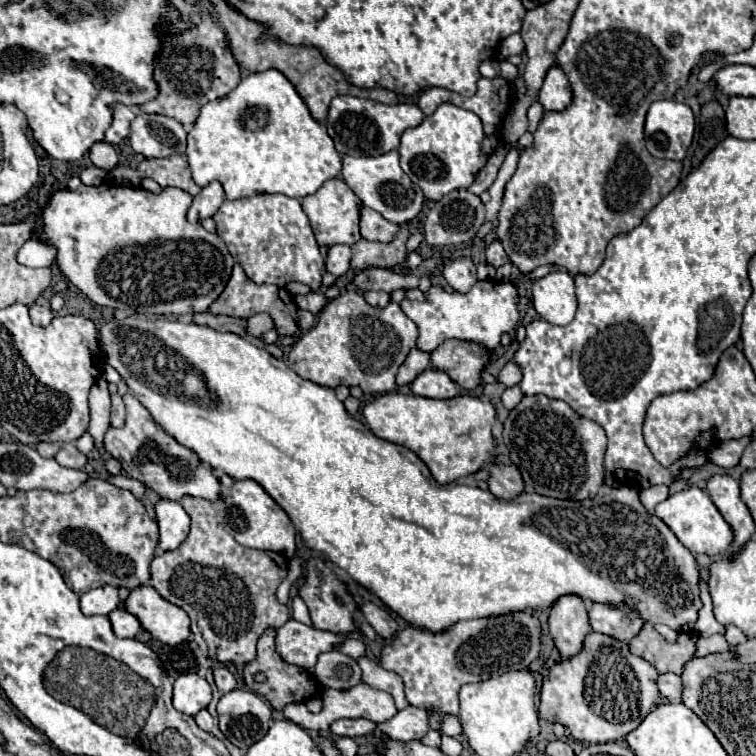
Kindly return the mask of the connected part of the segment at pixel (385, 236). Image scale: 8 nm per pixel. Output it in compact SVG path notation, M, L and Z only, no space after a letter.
M363 207L361 209L361 237L367 241L379 241L379 243L389 243L395 239L399 227L385 221L377 211Z

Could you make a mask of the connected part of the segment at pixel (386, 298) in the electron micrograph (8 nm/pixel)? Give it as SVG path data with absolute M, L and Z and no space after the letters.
M367 291L363 293L363 297L373 307L385 307L391 301L391 293L385 293L385 291Z

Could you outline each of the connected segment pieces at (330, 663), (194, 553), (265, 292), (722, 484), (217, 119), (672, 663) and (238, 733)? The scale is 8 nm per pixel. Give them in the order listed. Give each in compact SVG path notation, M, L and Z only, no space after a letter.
M339 651L321 653L315 665L315 677L319 677L321 685L331 689L351 689L361 681L361 669L353 657L347 657Z
M183 497L183 509L191 517L191 533L187 541L167 553L159 553L151 563L151 585L157 593L181 607L191 619L191 633L195 635L201 651L217 661L249 663L255 659L255 645L267 627L281 627L289 619L289 607L277 603L275 589L287 577L287 561L277 553L265 553L261 549L243 547L233 539L233 531L226 520L226 505L223 497L219 501L205 501L197 497Z
M241 265L233 267L233 273L231 273L231 277L229 277L225 289L223 289L223 293L209 307L209 313L213 313L213 315L229 315L229 317L239 317L239 319L249 319L251 315L257 315L257 313L269 313L271 319L273 319L273 323L275 323L275 329L277 329L279 337L299 333L297 311L299 309L297 309L295 297L285 287L257 285L257 283L253 283L245 275L245 271L241 269Z
M713 475L707 481L707 493L721 511L721 515L725 517L725 521L735 531L735 541L731 545L731 551L741 549L741 545L745 545L755 533L755 523L747 505L741 501L739 483L731 475Z
M269 69L269 71L263 71L263 73L251 73L247 77L243 77L239 81L239 85L225 97L213 101L213 103L207 103L201 107L201 113L193 125L193 129L189 131L187 135L187 161L189 161L189 167L193 171L193 179L199 187L205 187L209 185L211 181L221 181L223 189L225 189L225 195L227 199L241 199L241 197L251 197L251 195L257 195L257 193L283 193L287 197L295 197L295 199L303 199L311 193L315 193L327 179L333 179L341 173L341 157L339 153L335 151L335 145L333 145L333 139L327 135L327 127L325 123L313 119L309 107L305 105L305 101L301 99L301 95L297 93L297 89L293 87L293 83L277 69Z
M645 625L645 629L641 629L641 633L637 637L633 637L633 641L629 643L629 649L633 655L639 655L643 659L647 659L659 673L681 673L683 663L689 661L689 657L695 655L695 643L697 643L697 635L683 631L679 633L677 641L671 643L667 639L663 639L653 625Z
M233 689L219 699L219 729L241 751L257 743L271 727L271 707L249 689Z

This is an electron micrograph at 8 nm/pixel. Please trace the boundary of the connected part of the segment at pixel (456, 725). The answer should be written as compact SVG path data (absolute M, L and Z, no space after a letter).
M443 715L441 717L441 733L457 737L461 733L461 723L455 715Z

